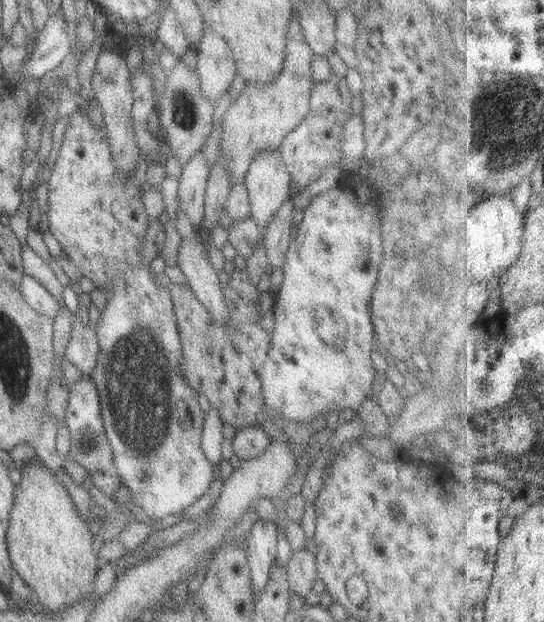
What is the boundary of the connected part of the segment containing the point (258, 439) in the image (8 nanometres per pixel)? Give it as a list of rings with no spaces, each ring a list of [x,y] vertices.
[[[256,425],[237,429],[233,440],[229,441],[233,454],[239,460],[251,460],[263,454],[269,446],[270,437]]]

